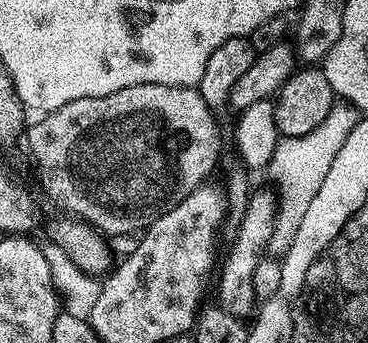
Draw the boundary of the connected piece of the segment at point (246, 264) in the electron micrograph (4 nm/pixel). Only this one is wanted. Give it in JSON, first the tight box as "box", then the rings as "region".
{"box":[215,188,278,319],"region":[[[272,188],[270,190],[261,189],[258,193],[256,190],[250,192],[249,202],[243,211],[243,219],[236,222],[237,234],[233,237],[233,246],[230,247],[226,257],[224,254],[219,265],[219,276],[215,281],[218,297],[216,300],[221,308],[231,315],[242,319],[249,319],[254,316],[255,306],[258,304],[254,282],[255,263],[259,263],[259,259],[270,248],[277,223],[277,211],[278,194]]]}

